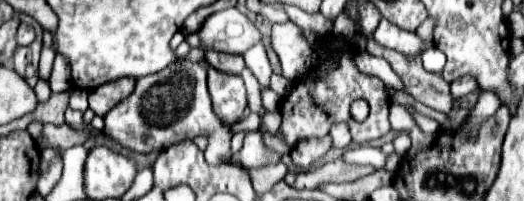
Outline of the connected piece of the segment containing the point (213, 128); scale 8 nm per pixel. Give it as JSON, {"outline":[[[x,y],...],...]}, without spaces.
{"outline":[[[180,59],[168,65],[164,71],[156,75],[146,75],[136,79],[136,89],[126,101],[120,101],[114,109],[108,111],[104,117],[104,133],[118,141],[120,145],[138,151],[150,153],[166,149],[180,139],[186,137],[208,137],[206,149],[206,163],[208,165],[222,165],[228,163],[230,153],[230,139],[232,133],[212,111],[212,101],[206,89],[206,61],[188,61]]]}

